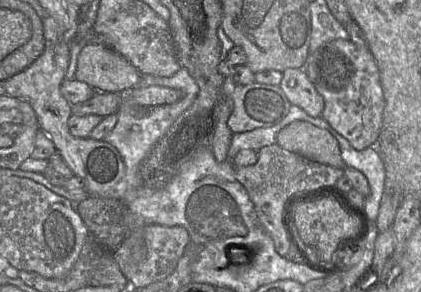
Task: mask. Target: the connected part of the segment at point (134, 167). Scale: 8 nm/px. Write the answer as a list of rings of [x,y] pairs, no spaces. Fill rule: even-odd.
[[[181,68],[170,77],[142,75],[141,84],[139,86],[151,85],[181,90],[184,93],[184,97],[176,103],[158,105],[155,107],[128,106],[123,105],[123,102],[121,102],[117,112],[118,121],[113,130],[103,139],[104,142],[111,144],[120,153],[125,167],[131,175],[134,186],[140,186],[138,175],[139,167],[159,139],[163,137],[163,131],[166,126],[191,106],[199,92],[197,82],[185,68]]]

